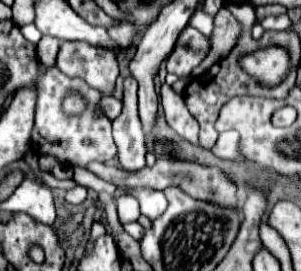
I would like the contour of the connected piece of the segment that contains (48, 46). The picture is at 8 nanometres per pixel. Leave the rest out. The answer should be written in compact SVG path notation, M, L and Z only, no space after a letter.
M49 35L42 36L40 43L36 45L36 49L38 49L38 57L40 57L40 63L42 63L42 71L44 71L46 67L54 65L58 49L64 41L67 40L58 39L57 37Z

